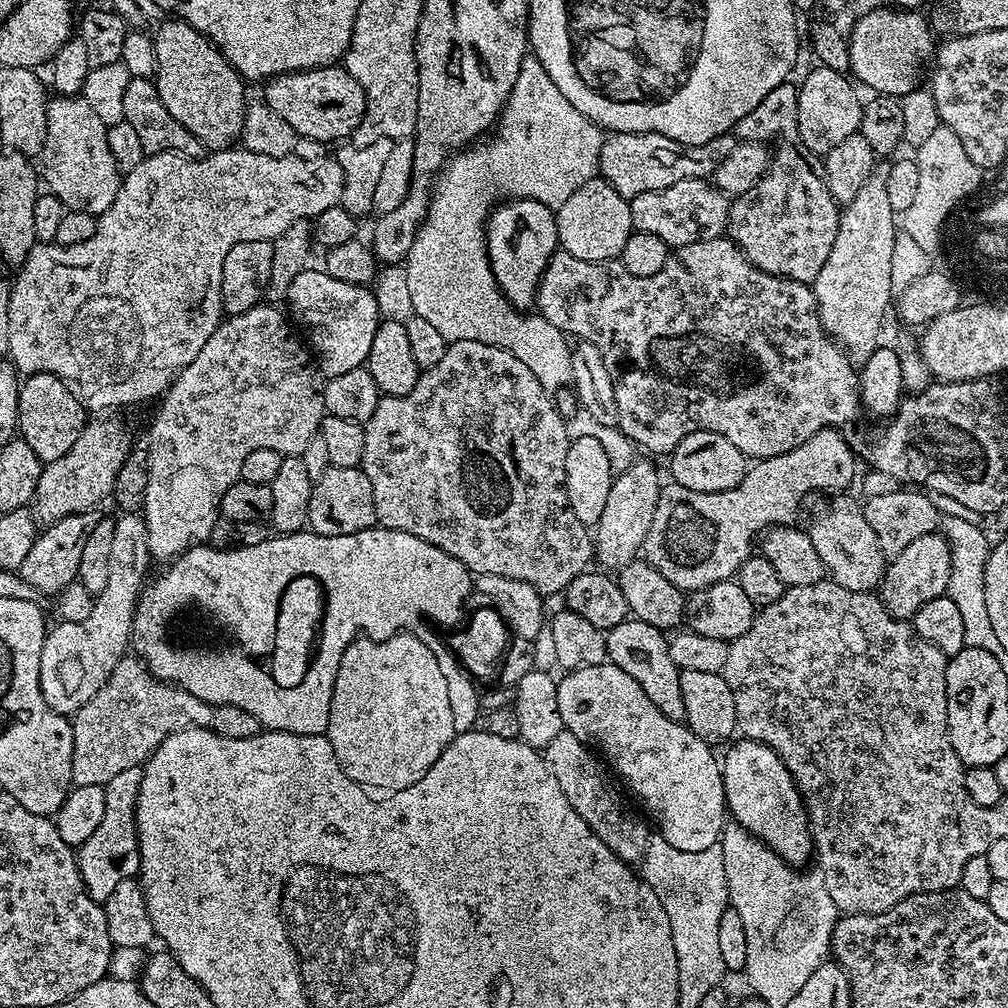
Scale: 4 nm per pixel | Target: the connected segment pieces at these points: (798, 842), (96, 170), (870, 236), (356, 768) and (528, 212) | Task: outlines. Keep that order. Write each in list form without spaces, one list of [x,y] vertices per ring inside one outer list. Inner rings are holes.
[[[737,739],[737,744],[722,756],[724,802],[731,819],[774,850],[787,864],[804,866],[813,855],[812,832],[808,829],[808,812],[792,780],[790,770],[766,746],[757,740]]]
[[[53,95],[48,101],[46,110],[46,142],[42,146],[39,159],[44,160],[42,180],[48,183],[48,188],[61,200],[67,211],[84,211],[94,217],[104,213],[114,202],[122,183],[120,167],[114,162],[114,154],[110,154],[108,141],[108,125],[94,114],[90,102],[86,102],[83,95],[58,96]]]
[[[877,159],[861,189],[841,209],[838,234],[834,238],[830,258],[826,258],[826,266],[818,270],[818,278],[814,282],[820,324],[856,366],[865,364],[881,343],[880,327],[884,324],[884,311],[894,300],[890,254],[894,254],[898,235],[898,214],[887,197],[886,183],[890,178],[891,165],[891,159]]]
[[[405,632],[384,640],[365,636],[353,640],[339,660],[325,735],[343,773],[365,789],[401,792],[420,781],[456,735],[446,678],[439,669],[438,658],[431,653],[424,640]]]
[[[512,198],[507,202],[497,203],[488,217],[486,239],[488,242],[488,261],[492,267],[496,284],[503,292],[504,297],[517,310],[531,309],[536,302],[536,288],[540,284],[542,274],[546,270],[550,258],[558,251],[555,211],[537,200],[517,200]]]

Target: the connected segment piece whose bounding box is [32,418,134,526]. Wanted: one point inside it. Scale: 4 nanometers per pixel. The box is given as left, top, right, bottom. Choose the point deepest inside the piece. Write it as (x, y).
(84, 476)

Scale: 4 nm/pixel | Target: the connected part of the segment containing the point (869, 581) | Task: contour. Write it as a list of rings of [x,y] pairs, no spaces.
[[[848,494],[837,495],[840,497],[833,502],[832,508],[813,518],[812,528],[807,529],[807,534],[810,542],[814,542],[814,550],[818,550],[818,558],[822,558],[827,579],[838,586],[846,586],[846,590],[872,592],[880,587],[886,558],[870,522],[866,522],[863,507],[844,495]]]

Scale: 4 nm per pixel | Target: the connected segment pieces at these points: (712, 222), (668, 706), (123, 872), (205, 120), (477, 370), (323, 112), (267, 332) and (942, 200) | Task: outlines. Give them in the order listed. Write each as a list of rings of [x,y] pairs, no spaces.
[[[703,179],[674,182],[674,186],[666,186],[666,190],[646,190],[646,194],[631,197],[628,205],[635,231],[655,234],[668,244],[669,249],[673,249],[725,235],[729,203],[729,197],[715,183]]]
[[[629,618],[618,626],[607,629],[607,659],[616,664],[634,682],[642,686],[646,698],[666,714],[666,718],[683,721],[686,714],[686,706],[682,706],[682,686],[680,685],[681,671],[676,667],[674,658],[670,658],[668,649],[669,637],[663,631],[646,622]]]
[[[137,766],[130,770],[122,770],[115,778],[104,785],[106,794],[106,810],[102,813],[102,822],[75,849],[76,865],[80,871],[82,882],[90,894],[90,898],[103,901],[110,898],[110,893],[118,887],[118,882],[131,880],[140,870],[140,847],[136,833],[136,803],[138,790],[142,786],[143,767]]]
[[[164,18],[160,25],[157,26],[156,32],[152,36],[154,42],[154,54],[158,58],[156,67],[156,89],[158,98],[162,98],[162,106],[194,134],[208,150],[227,150],[237,143],[240,131],[244,125],[244,110],[246,99],[244,100],[245,81],[240,73],[228,65],[228,59],[225,58],[220,49],[212,43],[208,37],[194,26],[190,26],[186,21],[179,18]]]
[[[453,340],[449,343],[446,354],[434,366],[421,371],[414,390],[405,396],[381,395],[374,414],[365,420],[364,433],[366,447],[362,449],[362,462],[366,478],[370,478],[370,486],[374,489],[374,510],[376,522],[381,528],[393,528],[406,534],[414,534],[414,538],[422,538],[438,550],[458,558],[469,573],[498,574],[502,578],[518,578],[518,582],[530,582],[534,590],[546,597],[555,592],[563,592],[578,578],[578,574],[589,571],[594,560],[594,540],[589,529],[570,510],[570,502],[566,494],[566,450],[570,443],[568,426],[565,417],[560,417],[558,409],[552,405],[549,389],[534,378],[534,373],[528,369],[514,354],[502,350],[498,346],[490,346],[486,342],[473,340]]]
[[[342,66],[284,72],[281,76],[271,77],[263,88],[263,103],[286,118],[286,122],[294,126],[297,137],[306,136],[323,142],[351,137],[366,110],[366,94],[362,86],[358,86],[358,82]]]
[[[261,302],[242,314],[221,319],[206,346],[198,350],[198,358],[177,374],[159,401],[160,409],[148,428],[146,443],[150,482],[142,515],[148,531],[149,557],[167,561],[188,548],[203,545],[211,537],[216,521],[221,519],[222,494],[240,479],[246,454],[273,448],[285,456],[302,456],[310,438],[319,433],[326,415],[325,381],[305,341],[292,333],[289,317],[276,308],[279,307]]]
[[[939,126],[922,144],[915,149],[914,159],[918,166],[918,210],[946,210],[950,209],[952,213],[972,191],[980,184],[980,176],[982,170],[977,164],[970,160],[970,154],[966,154],[966,146],[962,146],[962,140],[958,138],[958,134],[954,134],[954,130]]]

